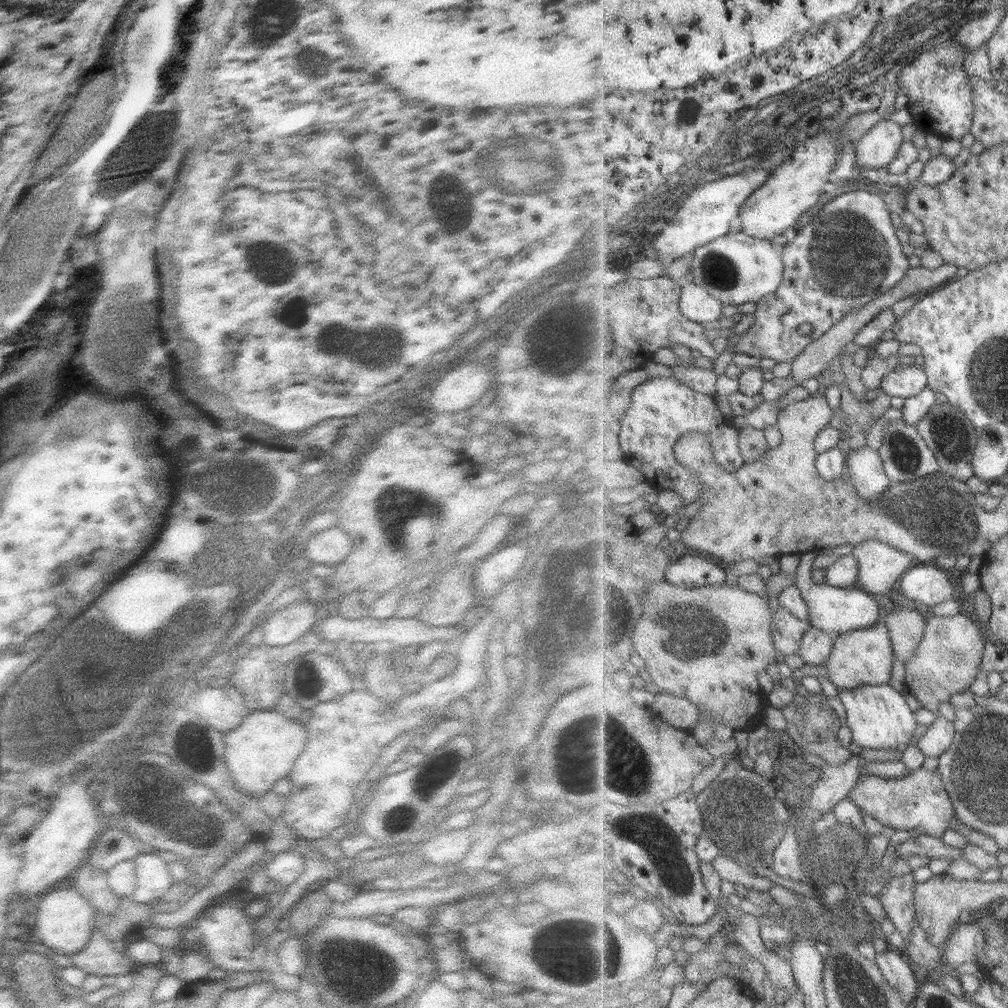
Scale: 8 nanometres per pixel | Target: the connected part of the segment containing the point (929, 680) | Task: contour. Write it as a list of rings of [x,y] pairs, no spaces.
[[[964,611],[955,616],[935,616],[928,620],[927,629],[923,642],[912,660],[908,660],[906,682],[911,692],[923,704],[924,708],[938,714],[940,706],[944,702],[951,702],[956,694],[965,693],[971,690],[974,681],[980,674],[980,665],[984,661],[984,653],[987,649],[989,639],[985,636],[982,626],[970,612]]]

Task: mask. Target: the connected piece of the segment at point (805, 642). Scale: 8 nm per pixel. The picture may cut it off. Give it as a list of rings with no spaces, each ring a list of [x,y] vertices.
[[[812,625],[802,638],[802,648],[799,653],[807,666],[826,666],[834,652],[836,637],[837,635]]]

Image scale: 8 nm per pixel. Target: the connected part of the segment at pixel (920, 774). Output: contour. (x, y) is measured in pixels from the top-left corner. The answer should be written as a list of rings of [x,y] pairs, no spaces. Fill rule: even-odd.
[[[922,767],[904,775],[902,778],[884,778],[870,774],[862,775],[858,786],[850,792],[850,797],[858,806],[873,818],[896,830],[912,830],[918,828],[923,834],[942,838],[948,830],[952,830],[952,822],[956,820],[956,807],[952,795],[939,771]]]

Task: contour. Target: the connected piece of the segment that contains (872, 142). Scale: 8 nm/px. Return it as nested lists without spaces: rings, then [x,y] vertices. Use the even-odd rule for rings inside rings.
[[[889,118],[880,122],[858,144],[858,163],[864,168],[887,168],[904,144],[904,128]]]

